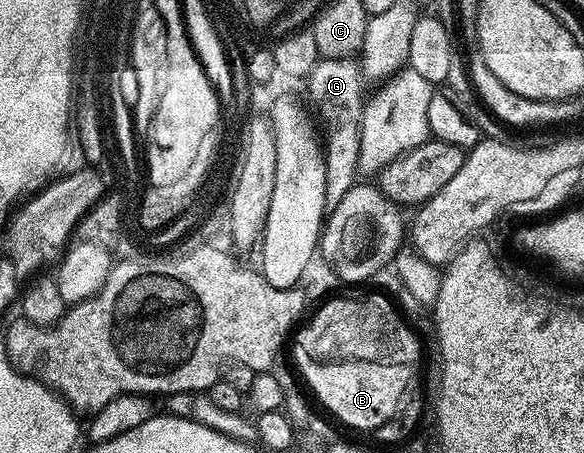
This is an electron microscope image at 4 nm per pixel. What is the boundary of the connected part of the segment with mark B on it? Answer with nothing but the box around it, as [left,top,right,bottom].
[293,348,411,431]

